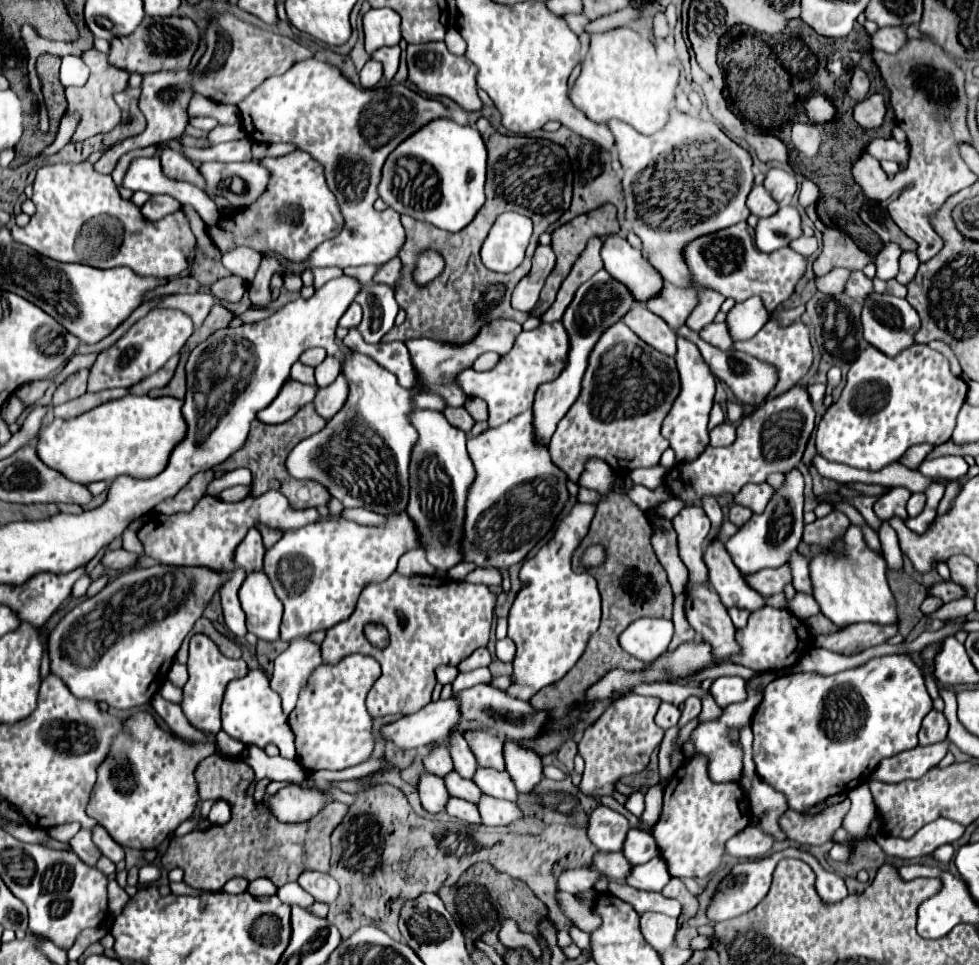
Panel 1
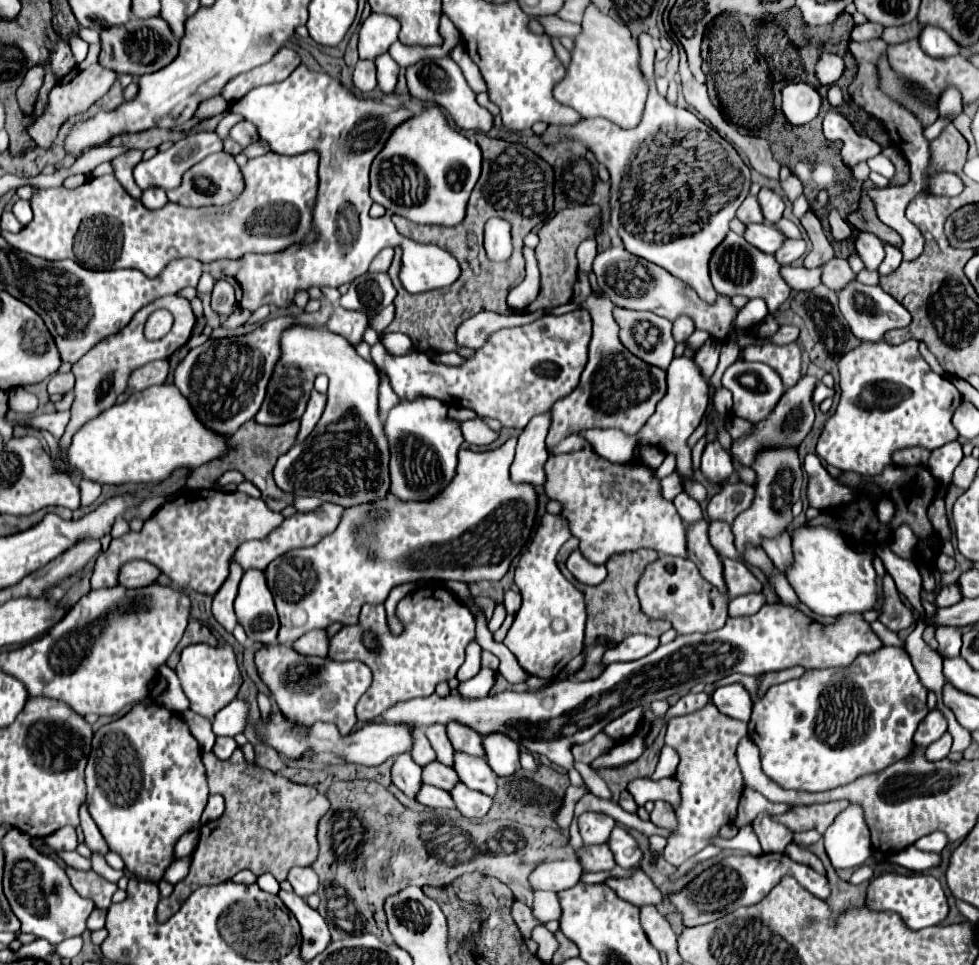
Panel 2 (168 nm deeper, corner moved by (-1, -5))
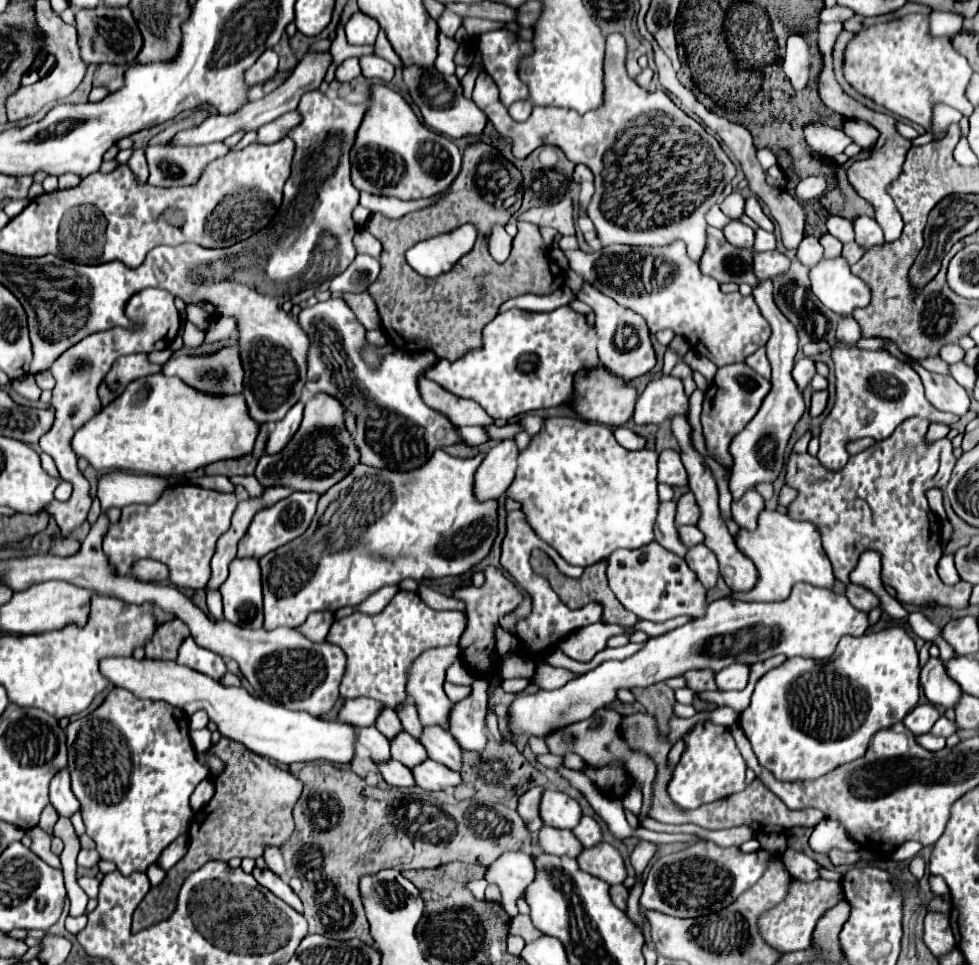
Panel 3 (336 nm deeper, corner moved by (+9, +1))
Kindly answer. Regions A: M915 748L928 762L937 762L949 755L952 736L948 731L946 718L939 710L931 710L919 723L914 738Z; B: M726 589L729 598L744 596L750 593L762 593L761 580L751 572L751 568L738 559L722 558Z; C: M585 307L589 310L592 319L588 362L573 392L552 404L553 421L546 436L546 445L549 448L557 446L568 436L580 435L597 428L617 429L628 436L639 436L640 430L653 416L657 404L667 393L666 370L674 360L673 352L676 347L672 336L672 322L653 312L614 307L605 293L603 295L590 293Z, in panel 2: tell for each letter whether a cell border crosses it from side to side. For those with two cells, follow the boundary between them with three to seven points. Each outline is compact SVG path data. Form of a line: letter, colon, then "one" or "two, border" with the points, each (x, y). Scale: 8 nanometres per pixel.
A: two, border (948, 731), (945, 731), (937, 739), (920, 748)
B: one
C: two, border (614, 307), (611, 315), (619, 329), (618, 336), (622, 344), (646, 363), (665, 370)

